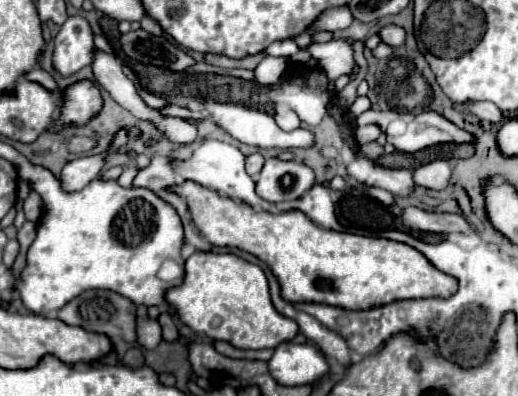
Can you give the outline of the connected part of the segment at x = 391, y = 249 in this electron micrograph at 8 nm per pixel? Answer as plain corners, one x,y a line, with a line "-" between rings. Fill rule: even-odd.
190,180
168,190
186,198
192,222
210,244
236,246
264,260
278,278
280,294
288,302
318,302
346,310
366,310
408,298
450,298
458,288
454,276
434,268
424,254
408,244
326,230
298,210
282,214
256,212
244,202
224,198

